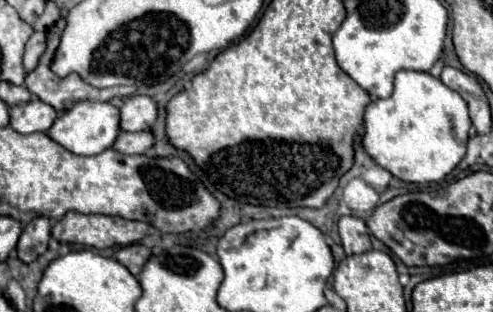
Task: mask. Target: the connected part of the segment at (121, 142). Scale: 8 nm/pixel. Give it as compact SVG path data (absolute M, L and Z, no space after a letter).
M120 131L112 149L126 155L140 155L140 153L146 153L152 147L152 143L154 143L154 137L150 131L140 131L140 133Z

